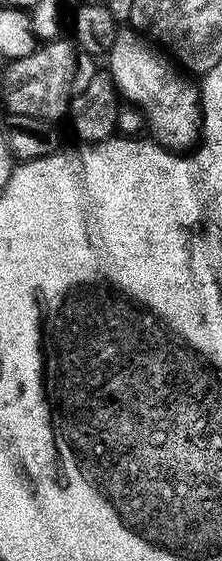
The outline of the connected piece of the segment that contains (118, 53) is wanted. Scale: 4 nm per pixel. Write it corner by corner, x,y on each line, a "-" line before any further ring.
120,33
109,55
109,73
115,79
119,93
128,103
136,102
147,113
147,118
155,129
154,137
158,145
165,146
172,152
190,151
200,141
204,132
204,108
201,105
200,87
196,83
194,86
190,82
192,79
142,33
130,33

